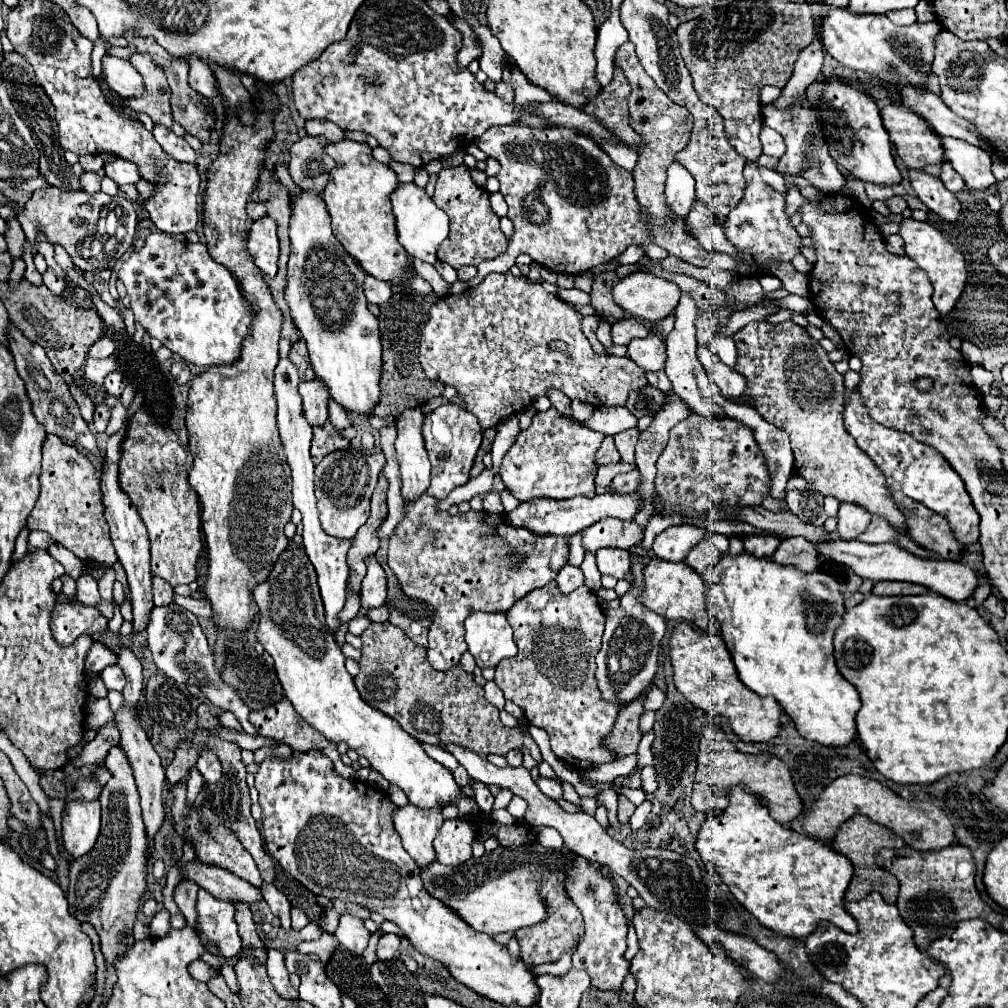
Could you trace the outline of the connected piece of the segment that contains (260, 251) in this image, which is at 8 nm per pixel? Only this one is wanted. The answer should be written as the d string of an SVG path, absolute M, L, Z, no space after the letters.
M262 217L252 223L248 233L248 253L252 255L256 267L268 275L276 277L276 261L278 261L278 237L276 237L276 221L270 217Z

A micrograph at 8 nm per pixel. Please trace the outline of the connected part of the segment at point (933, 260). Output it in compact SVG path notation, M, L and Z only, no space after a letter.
M904 219L900 223L900 235L906 243L906 255L910 259L914 259L918 263L920 269L924 269L928 273L928 279L934 287L934 295L932 295L932 301L934 301L934 307L946 315L952 311L952 307L956 305L956 301L960 299L962 291L964 291L964 285L966 285L966 267L964 267L964 257L962 253L956 251L956 247L946 241L942 237L940 231L936 231L930 223L920 223L920 221L914 221L914 219Z

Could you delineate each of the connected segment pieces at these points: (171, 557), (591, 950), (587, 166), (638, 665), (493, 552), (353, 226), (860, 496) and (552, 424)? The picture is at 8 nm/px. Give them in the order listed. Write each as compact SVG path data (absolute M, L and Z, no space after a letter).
M138 407L126 427L120 459L120 485L136 505L150 533L152 573L172 587L196 579L196 561L202 551L198 495L188 483L192 453L180 437L160 423L146 407Z
M566 849L568 859L568 879L566 879L566 893L574 905L580 909L584 919L584 935L580 937L580 945L572 955L572 967L586 971L592 977L592 987L596 989L622 989L624 977L630 969L630 963L624 959L626 951L626 935L628 925L626 917L618 905L614 885L608 877L602 875L600 867L594 863L588 863L586 859L580 859L580 855L572 855L572 851Z
M520 121L500 127L490 127L476 145L492 159L500 163L496 179L500 181L500 193L508 205L508 219L514 223L514 237L508 243L506 255L478 265L478 273L468 281L476 287L488 273L508 273L520 253L528 253L534 263L566 275L578 275L616 259L628 245L650 245L652 233L648 231L648 217L644 215L636 195L632 173L614 165L610 157L586 135L566 127L530 127Z
M634 567L634 587L622 597L622 603L616 611L606 611L606 625L602 635L602 647L596 655L596 683L600 687L602 699L608 703L620 703L622 707L638 699L644 689L652 685L652 679L658 669L658 649L666 633L664 617L648 611L636 599L636 587L642 587L642 569Z
M422 495L418 501L414 503L408 503L406 507L406 517L396 525L392 537L390 537L390 551L388 551L388 565L392 567L392 571L396 573L398 577L398 583L402 587L402 591L412 597L412 599L420 599L420 601L426 601L430 603L434 609L436 609L436 617L434 617L434 623L430 627L430 635L428 635L428 661L434 669L438 671L446 671L454 665L458 665L460 657L466 653L466 643L464 643L464 619L472 613L472 611L508 611L516 601L520 601L526 593L538 589L538 587L544 587L548 585L550 581L556 579L560 567L568 561L568 543L566 539L562 537L556 537L556 535L546 535L546 537L540 537L540 535L534 535L530 533L528 529L516 529L512 525L508 525L504 521L504 517L500 515L488 515L488 513L476 513L476 511L468 511L468 513L458 513L458 515L448 515L448 513L438 513L436 511L436 499L432 499L430 495Z
M344 139L340 143L328 145L326 153L338 161L322 193L322 199L332 217L332 231L336 239L368 275L388 283L400 281L418 293L430 295L430 283L424 281L418 273L410 273L412 267L408 253L396 239L396 223L390 205L390 191L400 185L396 173L384 163L378 163L366 143L354 143Z
M752 321L732 339L738 347L734 371L744 375L748 381L740 399L742 403L752 405L768 423L790 435L794 473L818 487L824 497L830 495L840 503L860 505L868 513L886 519L898 533L906 535L906 517L886 489L882 471L874 467L864 451L860 451L844 427L844 379L828 361L820 343L810 339L808 333L792 321L780 325Z
M548 409L536 413L530 427L522 431L514 445L502 459L498 475L502 477L506 489L518 501L532 501L538 497L546 499L572 499L578 495L594 497L594 475L596 463L594 455L602 443L604 435L582 427L576 421L562 417L558 411Z

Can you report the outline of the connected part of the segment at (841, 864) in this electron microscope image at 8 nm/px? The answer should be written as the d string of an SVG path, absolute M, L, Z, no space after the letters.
M732 787L728 791L728 801L730 805L720 815L704 821L696 839L696 851L708 869L728 885L736 901L752 913L760 925L786 937L808 937L820 921L834 923L846 933L856 933L858 923L844 909L844 893L852 879L852 863L828 845L776 823L768 809L742 787Z

